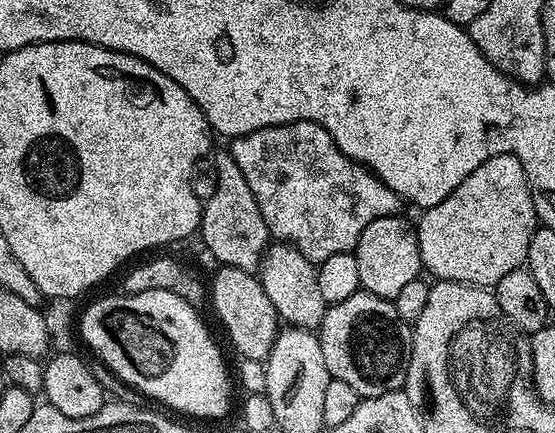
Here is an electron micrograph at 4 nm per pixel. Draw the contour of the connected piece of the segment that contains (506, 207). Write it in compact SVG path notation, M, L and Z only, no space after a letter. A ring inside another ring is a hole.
M499 155L490 157L490 161L482 161L446 201L438 201L438 205L427 208L424 215L415 224L418 237L418 249L424 262L423 270L428 271L437 280L449 279L455 283L470 283L473 287L495 288L506 273L514 273L514 269L524 267L528 261L530 237L534 237L538 226L536 217L536 200L534 192L528 185L528 178L522 169L522 161L516 155Z

